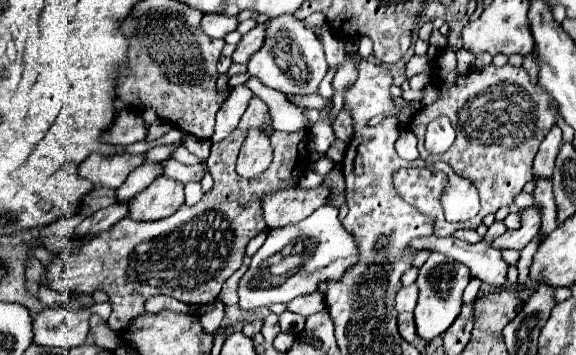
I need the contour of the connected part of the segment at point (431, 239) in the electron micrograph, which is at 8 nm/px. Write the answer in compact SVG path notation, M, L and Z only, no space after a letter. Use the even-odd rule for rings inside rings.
M493 222L487 230L487 236L483 242L477 244L467 244L463 240L457 240L453 236L447 238L437 238L437 236L427 236L427 238L413 238L409 244L411 252L421 252L421 250L431 250L439 252L443 256L449 256L453 260L463 262L475 278L481 282L489 284L491 288L501 288L507 280L507 262L503 260L501 252L491 248L489 240L495 236L501 236L505 232L503 222Z

